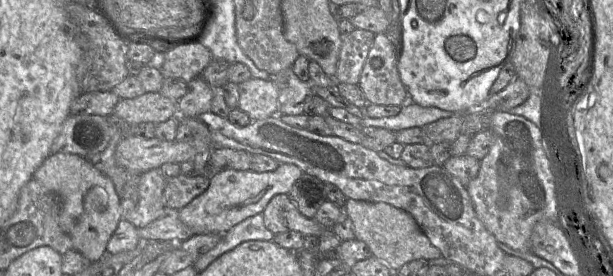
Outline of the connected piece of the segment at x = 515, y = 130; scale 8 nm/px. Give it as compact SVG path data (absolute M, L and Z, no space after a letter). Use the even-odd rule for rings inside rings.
M502 110L492 112L489 129L494 134L494 142L487 155L480 161L479 172L467 184L466 190L478 219L498 242L518 251L529 252L535 224L541 220L557 222L558 180L549 156L547 136L527 118Z

